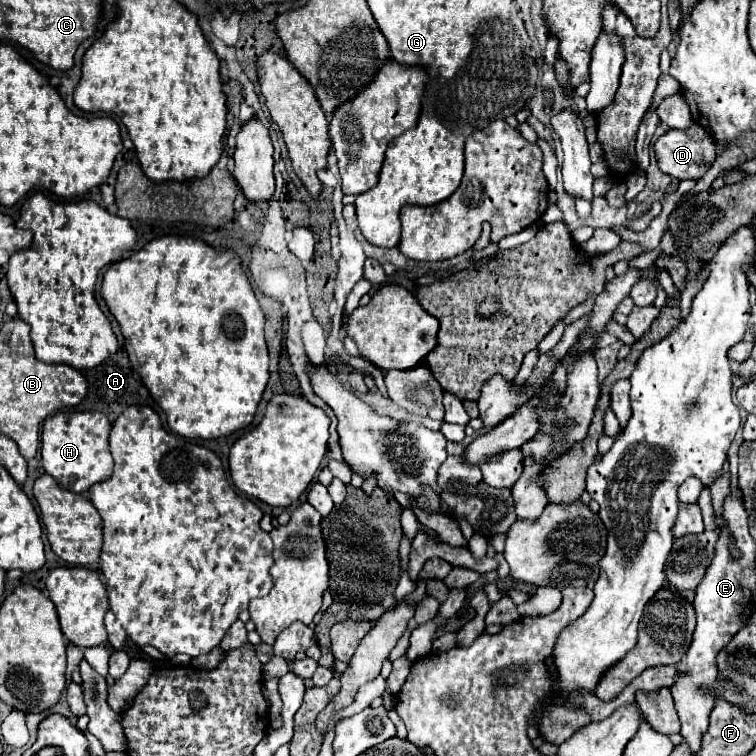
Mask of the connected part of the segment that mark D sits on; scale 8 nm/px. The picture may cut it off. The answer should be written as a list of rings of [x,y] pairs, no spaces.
[[[692,124],[686,130],[668,130],[666,134],[662,134],[654,144],[654,152],[662,172],[680,180],[700,180],[714,164],[718,156],[718,146],[702,126]]]

